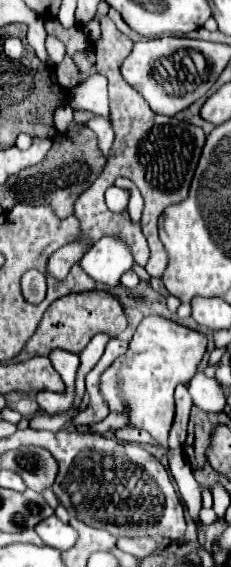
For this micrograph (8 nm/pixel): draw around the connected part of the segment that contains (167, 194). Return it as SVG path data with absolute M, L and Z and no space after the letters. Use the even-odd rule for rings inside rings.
M108 16L100 18L100 28L102 40L90 44L84 62L78 62L78 66L80 70L84 70L82 76L88 76L90 70L100 70L108 78L110 124L114 130L114 142L102 178L110 178L110 184L114 184L116 178L124 176L130 178L140 188L146 202L142 214L142 232L150 244L150 260L145 269L151 277L160 278L166 268L168 256L162 242L158 240L156 222L158 216L164 212L164 208L168 208L170 204L178 204L188 196L190 180L194 176L206 134L198 126L186 126L176 118L154 114L150 106L144 102L144 98L140 98L140 94L132 90L124 82L124 78L120 78L120 62L130 54L132 40L124 36Z

